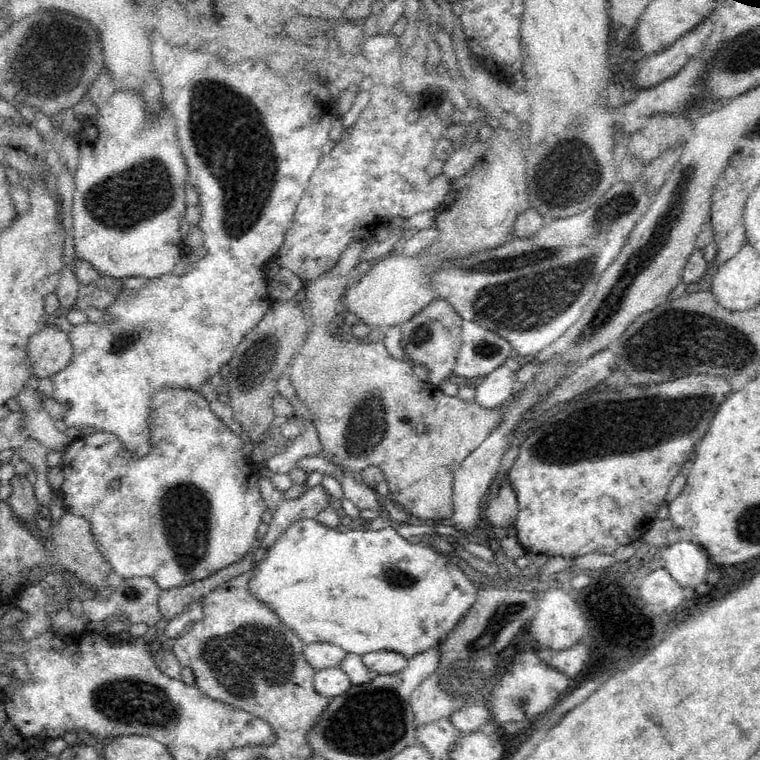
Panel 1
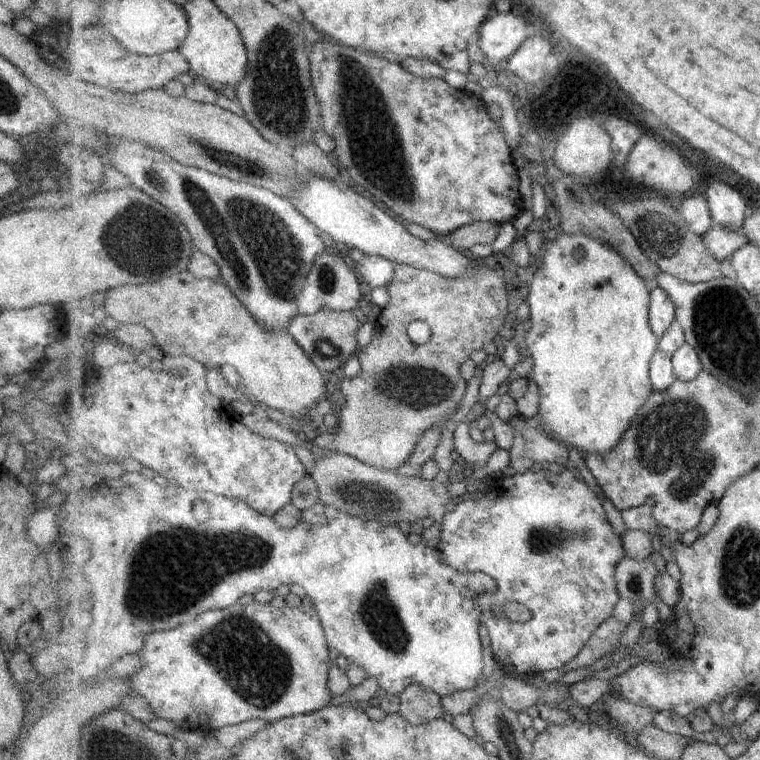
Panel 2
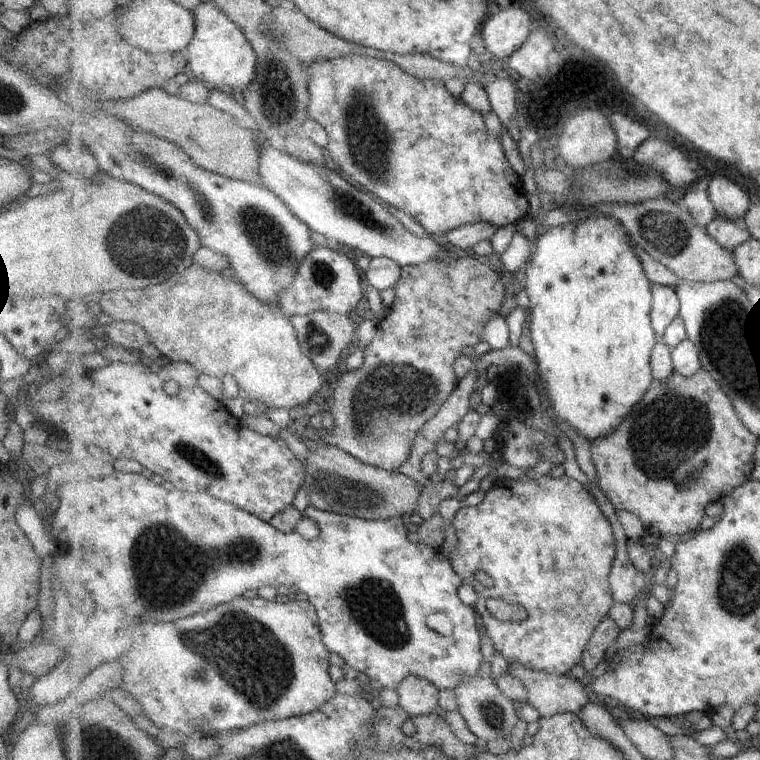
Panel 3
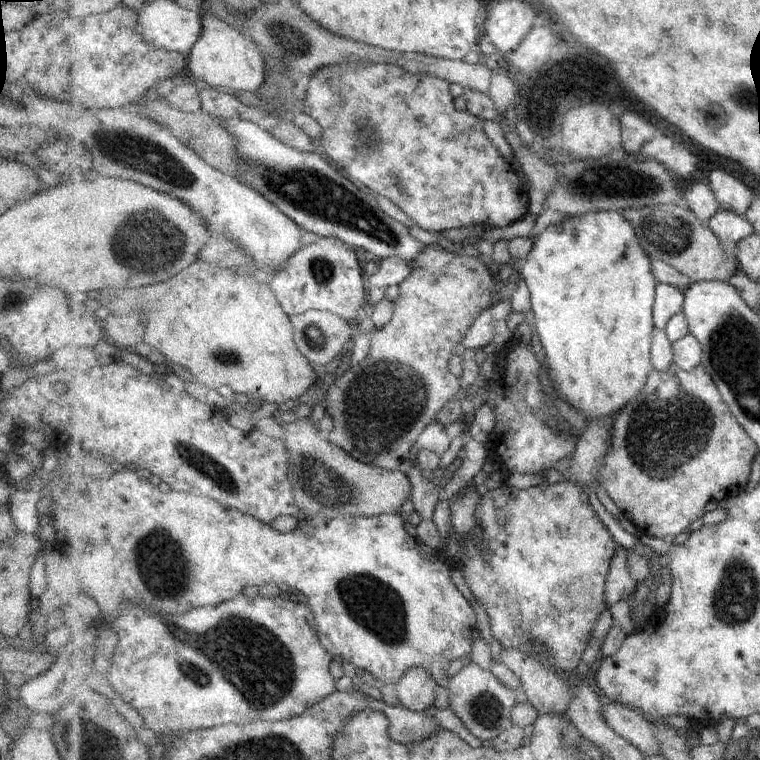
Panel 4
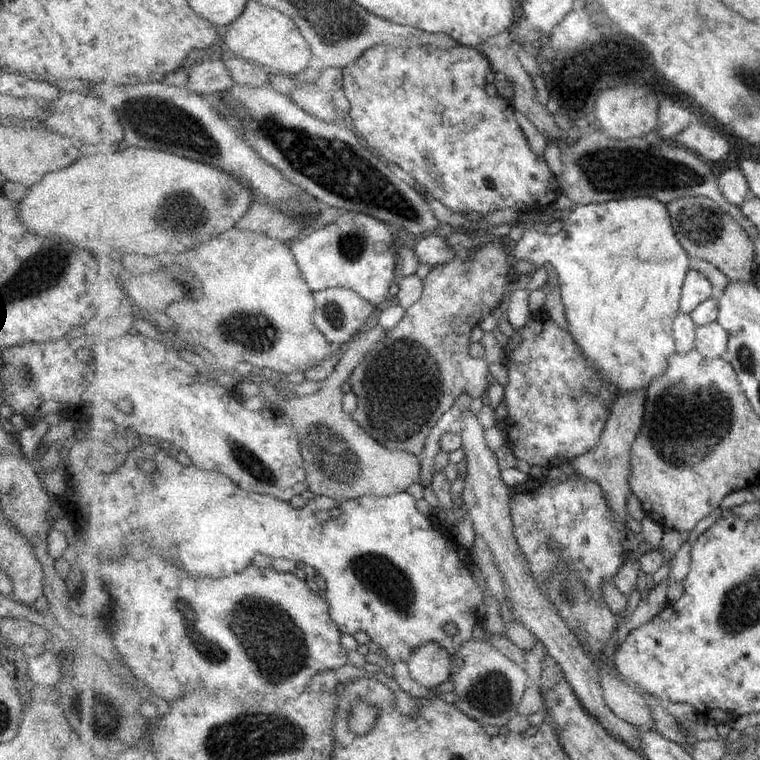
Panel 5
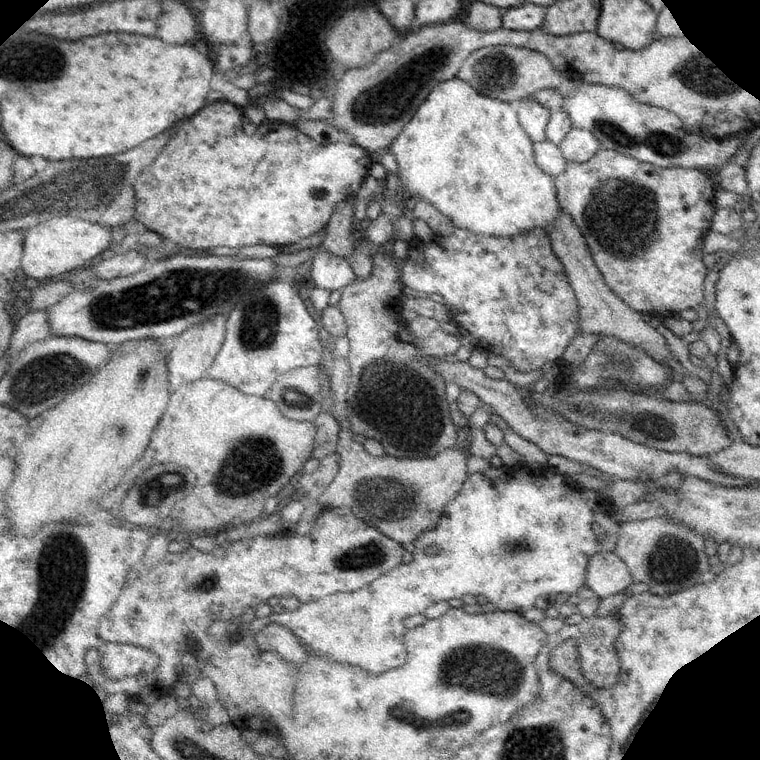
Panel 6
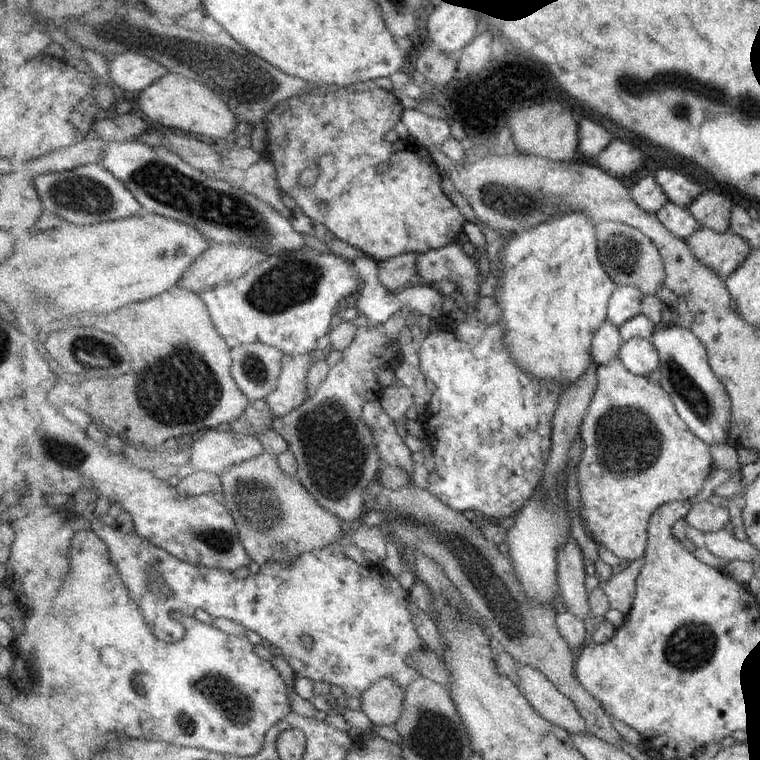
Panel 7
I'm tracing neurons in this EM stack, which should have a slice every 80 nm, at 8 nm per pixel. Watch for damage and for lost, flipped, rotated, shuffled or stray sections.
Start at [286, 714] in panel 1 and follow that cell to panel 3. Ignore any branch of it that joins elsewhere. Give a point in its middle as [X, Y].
[684, 446]

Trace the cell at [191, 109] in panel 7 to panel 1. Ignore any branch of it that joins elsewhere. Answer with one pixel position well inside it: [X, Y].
[746, 281]

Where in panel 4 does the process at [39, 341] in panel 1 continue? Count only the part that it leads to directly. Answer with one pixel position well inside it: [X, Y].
[417, 691]

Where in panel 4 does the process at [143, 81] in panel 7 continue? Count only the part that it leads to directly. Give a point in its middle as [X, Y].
[165, 24]

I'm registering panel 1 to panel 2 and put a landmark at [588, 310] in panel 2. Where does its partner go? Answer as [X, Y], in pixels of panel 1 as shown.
[407, 598]

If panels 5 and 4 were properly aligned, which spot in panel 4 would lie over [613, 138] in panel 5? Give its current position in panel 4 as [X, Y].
[582, 150]

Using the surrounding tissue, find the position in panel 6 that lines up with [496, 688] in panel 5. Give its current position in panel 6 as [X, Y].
[677, 546]

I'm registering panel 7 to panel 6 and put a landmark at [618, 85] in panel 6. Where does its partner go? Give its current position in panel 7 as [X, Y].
[708, 340]

